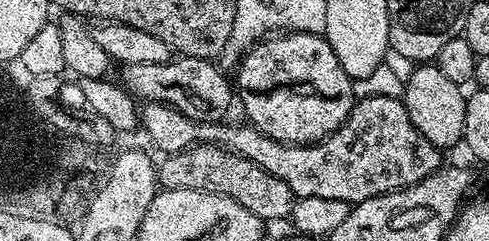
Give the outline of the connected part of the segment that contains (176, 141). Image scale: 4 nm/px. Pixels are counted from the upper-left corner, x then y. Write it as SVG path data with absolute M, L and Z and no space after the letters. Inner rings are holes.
M359 97L348 119L332 135L312 145L286 145L283 141L264 135L253 125L226 125L212 121L193 121L180 111L161 105L159 101L143 104L140 125L159 149L159 154L179 153L193 145L218 145L232 151L256 167L264 167L268 175L276 175L288 183L295 198L316 195L320 199L349 201L359 205L373 197L412 187L428 175L443 168L443 150L438 149L408 119L406 104L396 97Z

